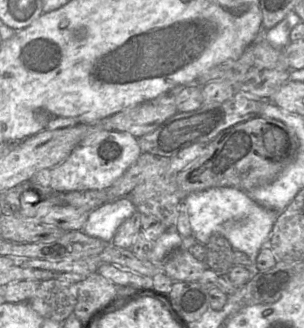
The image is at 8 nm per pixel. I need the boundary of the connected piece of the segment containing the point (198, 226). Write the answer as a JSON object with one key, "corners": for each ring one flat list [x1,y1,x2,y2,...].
{"corners":[[213,187,193,192,184,199,190,218,192,235,196,242,207,245,214,233,227,239,234,250,239,250,251,260,251,272,257,273,256,257,259,251,268,244,274,223,280,212,268,210,254,202,247,192,233,187]]}

